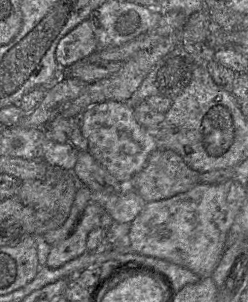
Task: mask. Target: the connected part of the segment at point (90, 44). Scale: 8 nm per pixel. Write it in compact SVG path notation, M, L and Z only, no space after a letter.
M85 20L69 31L56 48L56 60L62 69L93 54L98 43L90 20Z

